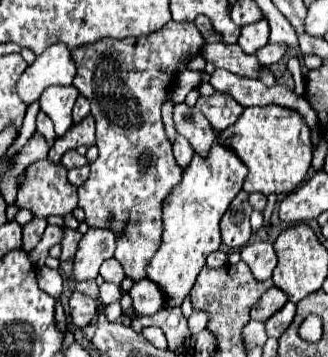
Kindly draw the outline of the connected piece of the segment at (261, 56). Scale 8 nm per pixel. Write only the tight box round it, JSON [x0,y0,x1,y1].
[256,43,288,67]

